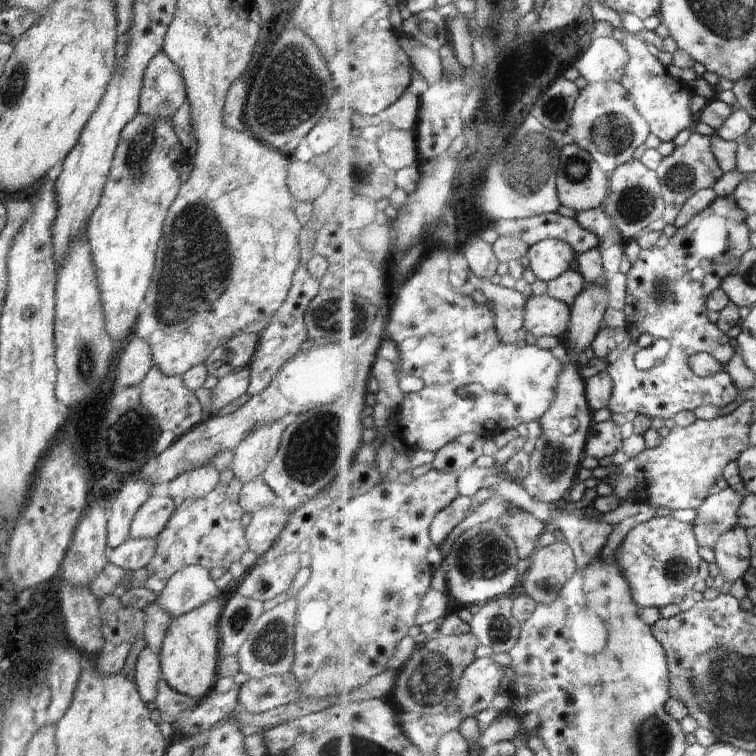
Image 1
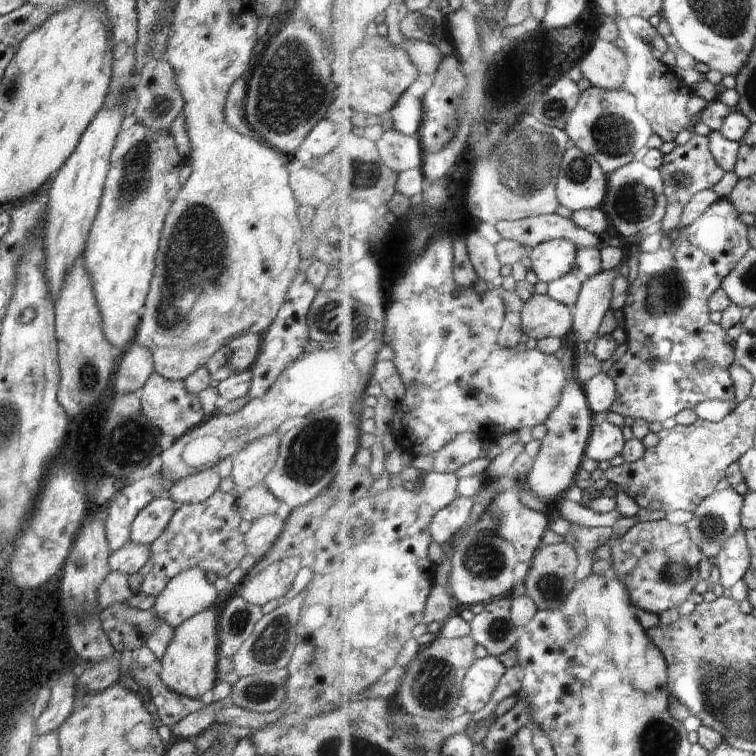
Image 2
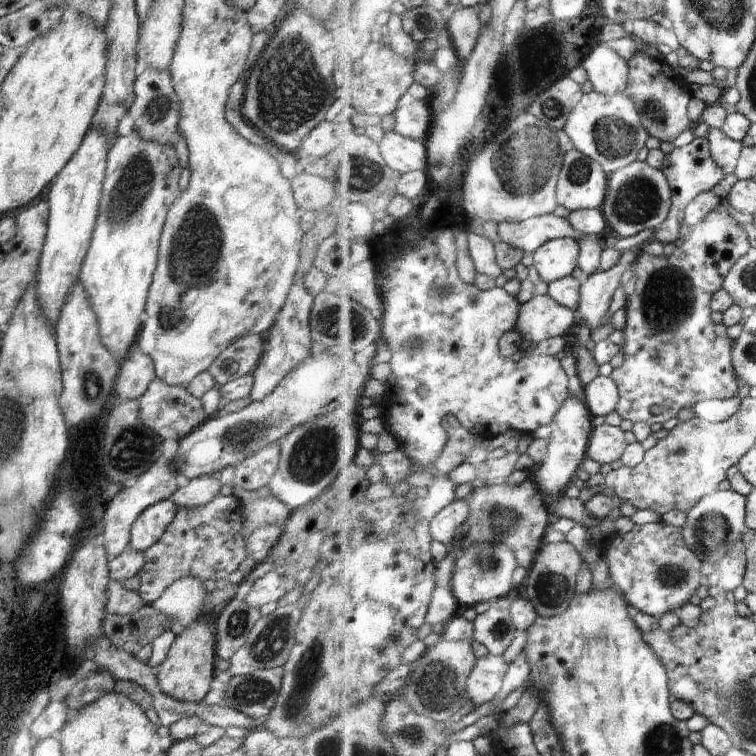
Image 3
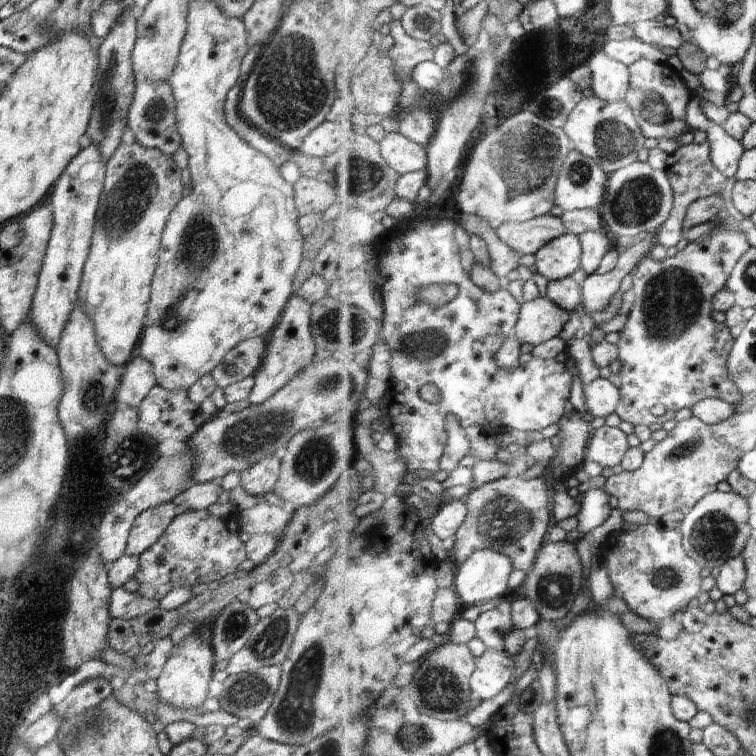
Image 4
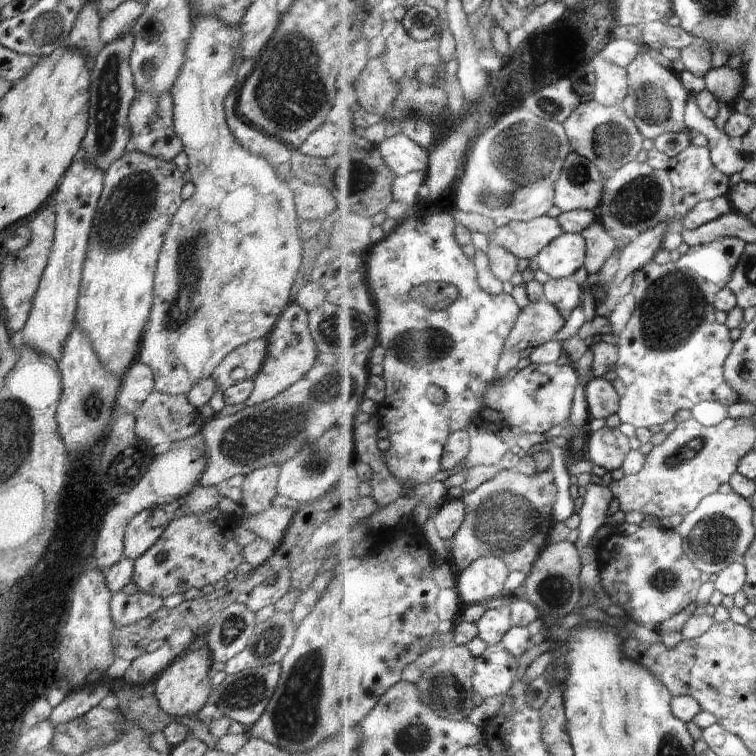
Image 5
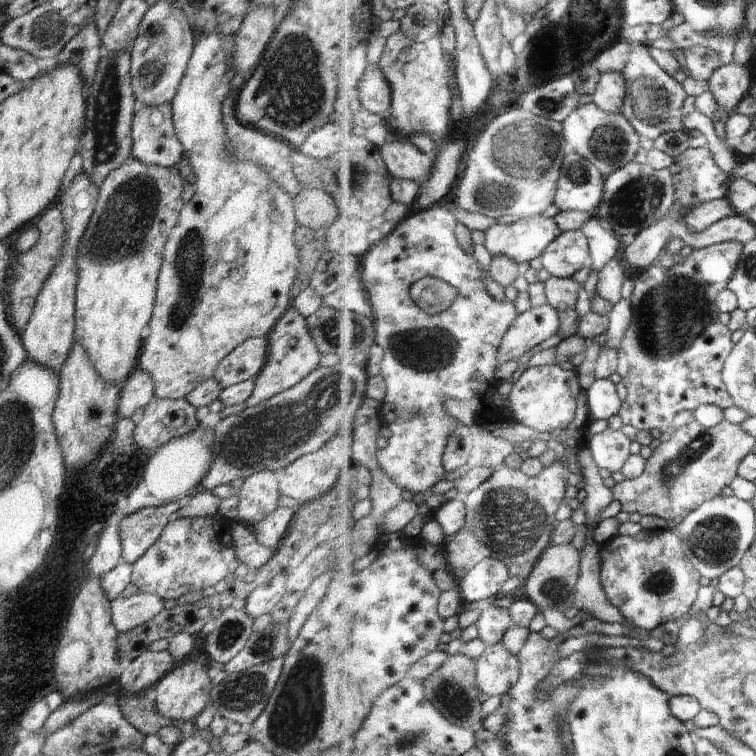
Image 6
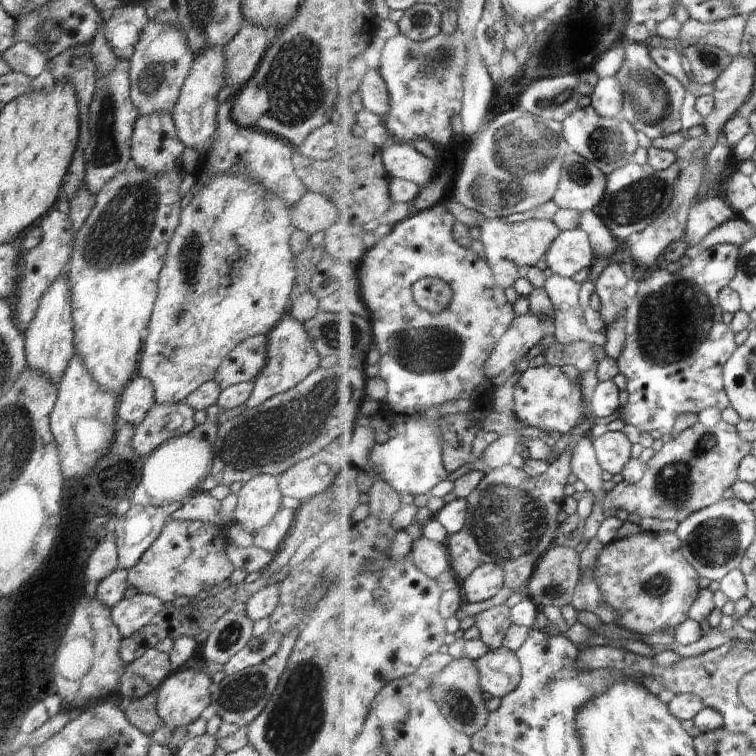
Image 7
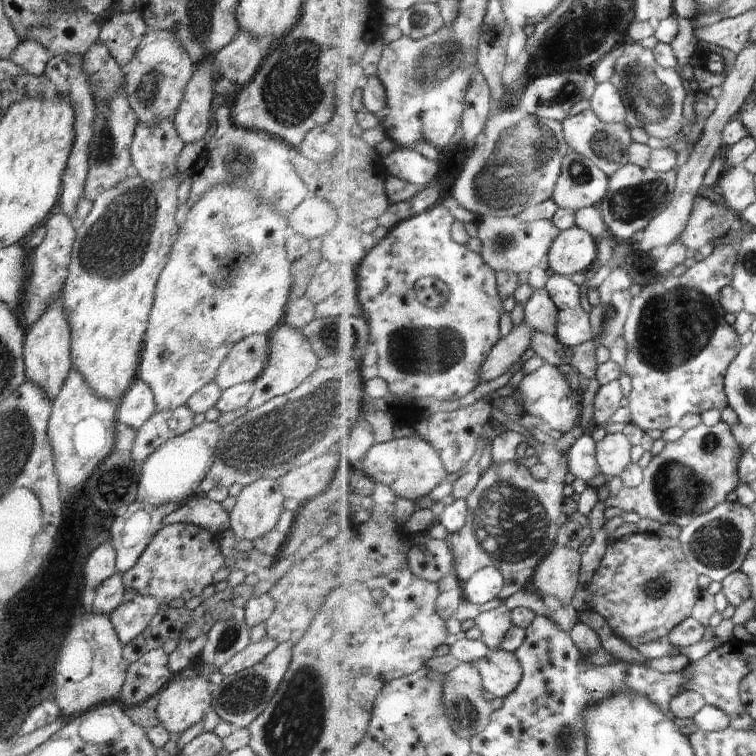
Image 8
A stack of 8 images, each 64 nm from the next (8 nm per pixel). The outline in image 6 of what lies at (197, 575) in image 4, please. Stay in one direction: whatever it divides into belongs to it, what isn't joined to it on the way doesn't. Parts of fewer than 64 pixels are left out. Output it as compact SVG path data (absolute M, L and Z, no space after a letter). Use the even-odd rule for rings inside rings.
M216 513L213 517L182 517L169 522L160 538L133 564L131 582L138 586L140 593L154 593L163 601L176 600L188 592L204 590L208 586L218 584L228 574L233 574L239 565L234 554L234 541L231 537L234 521L221 517Z

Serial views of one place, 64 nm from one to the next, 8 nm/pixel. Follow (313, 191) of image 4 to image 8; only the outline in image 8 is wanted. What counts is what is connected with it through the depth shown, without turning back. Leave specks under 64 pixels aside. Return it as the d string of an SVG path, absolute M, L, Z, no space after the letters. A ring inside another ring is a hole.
M308 195L287 218L292 224L291 232L304 235L314 245L338 224L337 220L334 207L326 199L314 195Z

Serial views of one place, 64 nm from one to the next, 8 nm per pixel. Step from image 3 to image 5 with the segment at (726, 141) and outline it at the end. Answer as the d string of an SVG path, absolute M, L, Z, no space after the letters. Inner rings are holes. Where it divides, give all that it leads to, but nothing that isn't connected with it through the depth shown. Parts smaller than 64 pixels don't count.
M692 95L689 100L685 121L689 131L704 133L708 140L711 155L716 166L731 178L737 179L745 167L744 150L734 148L731 136L726 130L720 130L713 118L710 118L698 104L699 95Z

